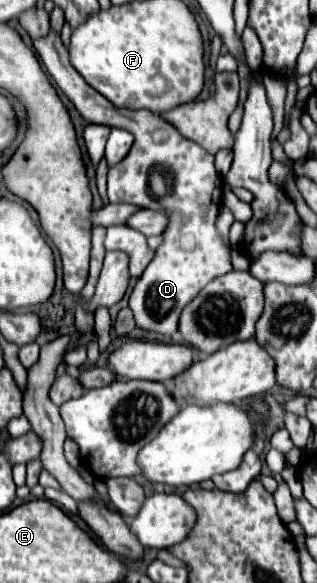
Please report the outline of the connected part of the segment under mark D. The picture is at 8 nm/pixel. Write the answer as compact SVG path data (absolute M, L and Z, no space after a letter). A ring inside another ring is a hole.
M49 32L47 38L35 40L33 46L35 46L37 54L41 56L47 72L53 76L55 84L75 104L75 108L79 110L79 114L87 122L105 124L109 128L125 128L125 130L129 130L135 136L135 144L133 144L131 152L121 162L117 162L117 164L113 164L109 168L109 176L107 176L109 202L127 202L127 204L139 204L141 208L163 210L163 212L169 214L169 226L167 226L167 230L163 234L163 244L155 252L155 258L151 260L151 264L145 268L145 272L137 280L135 288L131 290L129 308L133 310L135 322L141 328L157 330L157 332L163 332L163 334L175 334L177 328L179 328L179 316L181 316L183 308L195 298L195 294L199 290L203 290L217 276L223 276L223 274L233 270L231 258L229 258L231 250L221 242L221 238L217 234L217 228L215 228L215 220L217 220L217 214L219 214L219 208L221 208L221 194L223 194L221 186L223 186L223 180L221 180L219 172L213 166L213 156L209 152L205 152L199 144L195 144L193 140L183 138L173 128L173 124L169 124L161 116L157 116L157 114L153 114L149 110L117 108L107 98L103 98L99 92L95 92L83 80L83 76L71 66L69 52L65 50L59 34Z

